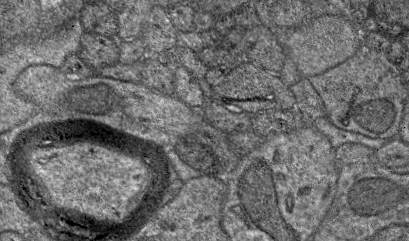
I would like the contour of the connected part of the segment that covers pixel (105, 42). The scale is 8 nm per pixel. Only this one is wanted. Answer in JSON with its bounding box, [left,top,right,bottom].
[78,32,119,72]

